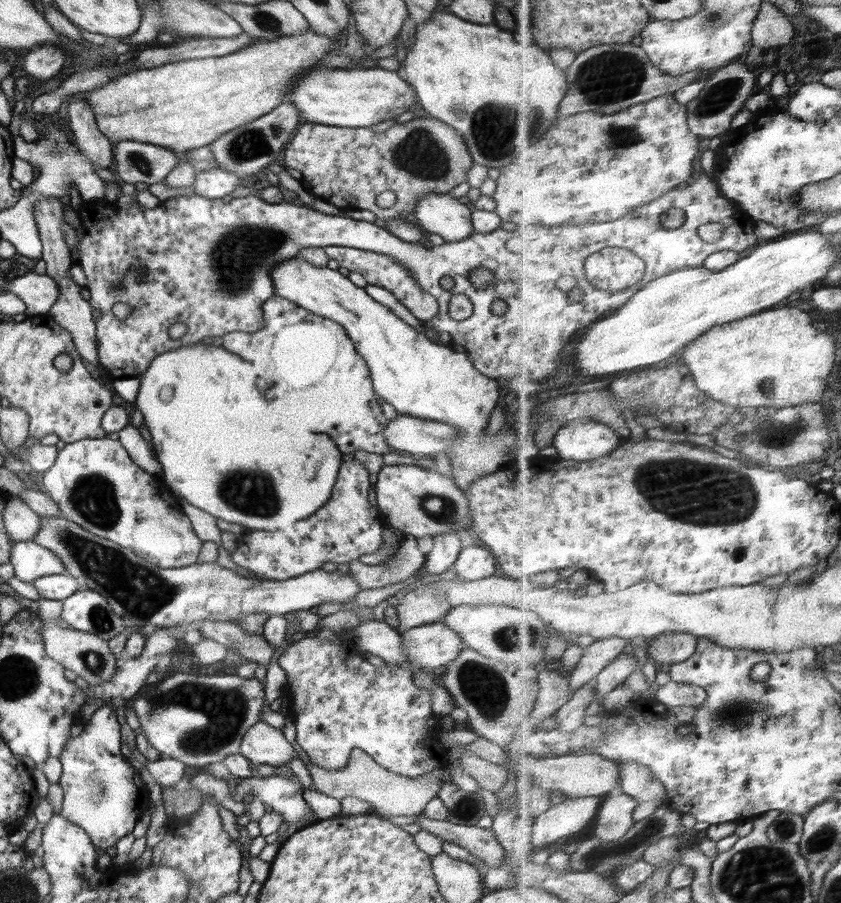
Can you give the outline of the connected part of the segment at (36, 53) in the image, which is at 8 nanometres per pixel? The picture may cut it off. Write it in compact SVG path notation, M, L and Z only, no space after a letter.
M52 45L36 46L24 57L24 70L30 76L48 80L58 75L65 64L66 54L62 49Z

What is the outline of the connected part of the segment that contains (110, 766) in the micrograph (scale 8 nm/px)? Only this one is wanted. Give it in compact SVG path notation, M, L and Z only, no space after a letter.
M112 704L103 705L92 714L82 733L78 737L71 737L59 756L63 771L58 784L64 794L59 814L85 830L92 841L92 846L99 853L114 847L124 836L130 834L138 819L152 806L148 787L140 778L139 771L122 755L120 737L120 723L115 708Z

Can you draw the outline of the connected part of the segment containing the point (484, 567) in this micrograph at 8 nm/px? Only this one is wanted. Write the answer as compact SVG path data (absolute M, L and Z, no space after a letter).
M475 545L461 549L453 567L456 576L466 580L480 580L499 573L492 553Z

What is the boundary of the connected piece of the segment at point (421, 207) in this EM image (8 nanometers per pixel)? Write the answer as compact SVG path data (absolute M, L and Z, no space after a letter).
M428 193L417 200L411 218L422 230L439 234L445 242L456 242L475 232L471 211L471 206L449 193Z

